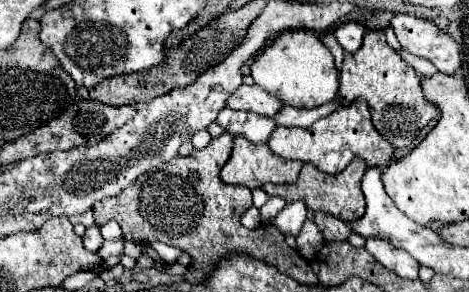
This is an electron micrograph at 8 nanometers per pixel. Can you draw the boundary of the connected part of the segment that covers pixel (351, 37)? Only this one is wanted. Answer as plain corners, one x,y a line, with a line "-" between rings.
347,21
347,23
341,23
337,29
335,29
335,37
339,41
339,45
345,49
345,53
355,53
363,41
363,33
365,33
365,27
357,21

